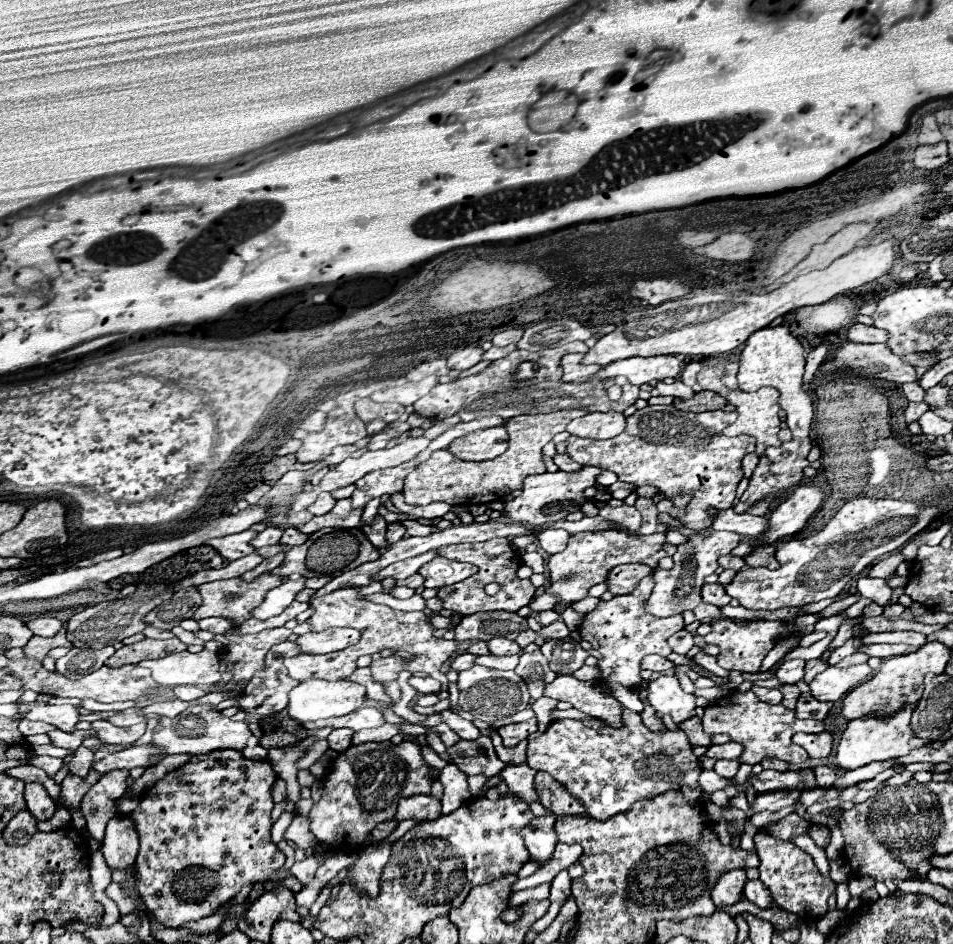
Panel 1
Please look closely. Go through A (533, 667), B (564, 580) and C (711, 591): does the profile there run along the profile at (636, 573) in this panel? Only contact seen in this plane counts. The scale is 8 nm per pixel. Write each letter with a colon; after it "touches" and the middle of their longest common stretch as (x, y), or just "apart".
A: apart
B: touches (629, 563)
C: apart

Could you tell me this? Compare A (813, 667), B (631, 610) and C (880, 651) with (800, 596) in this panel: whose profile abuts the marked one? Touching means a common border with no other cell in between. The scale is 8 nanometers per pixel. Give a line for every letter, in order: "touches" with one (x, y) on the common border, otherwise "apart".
A: apart
B: apart
C: apart

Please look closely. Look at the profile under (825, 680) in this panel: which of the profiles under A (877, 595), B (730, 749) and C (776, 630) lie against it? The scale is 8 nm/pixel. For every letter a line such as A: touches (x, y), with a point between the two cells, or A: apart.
A: apart
B: apart
C: apart

